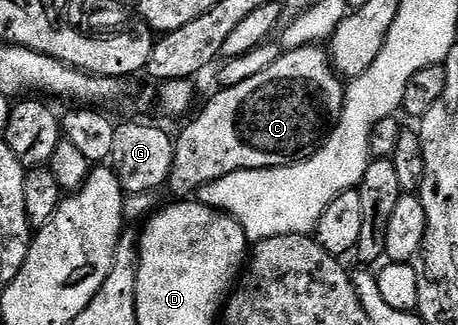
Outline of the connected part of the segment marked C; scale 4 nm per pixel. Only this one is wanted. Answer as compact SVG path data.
M321 44L285 50L272 67L260 71L260 75L252 75L252 79L244 79L244 83L236 83L236 87L218 91L202 110L197 110L199 113L195 121L185 122L187 125L183 127L182 134L177 134L174 143L168 189L175 193L175 198L182 199L203 185L236 171L275 169L304 161L322 146L334 130L345 102L346 85L331 65L329 52Z

